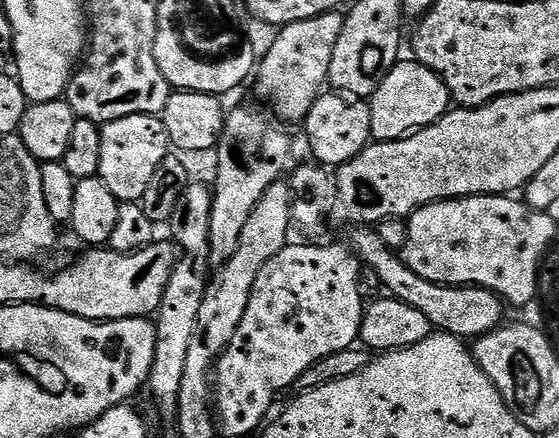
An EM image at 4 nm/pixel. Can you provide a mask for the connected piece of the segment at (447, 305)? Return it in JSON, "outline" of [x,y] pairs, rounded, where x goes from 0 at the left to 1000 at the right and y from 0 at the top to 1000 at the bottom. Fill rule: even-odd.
{"outline":[[[639,525],[628,550],[640,587],[655,605],[667,610],[671,628],[682,637],[682,648],[691,658],[694,674],[705,685],[728,689],[728,699],[742,699],[757,717],[764,717],[767,733],[775,737],[776,751],[800,758],[805,767],[826,772],[852,772],[868,767],[898,747],[905,728],[905,687],[884,667],[868,658],[805,658],[800,648],[780,648],[764,644],[742,626],[716,582],[701,575],[699,568],[680,548],[667,525]],[[898,728],[898,731],[896,731]]]}

